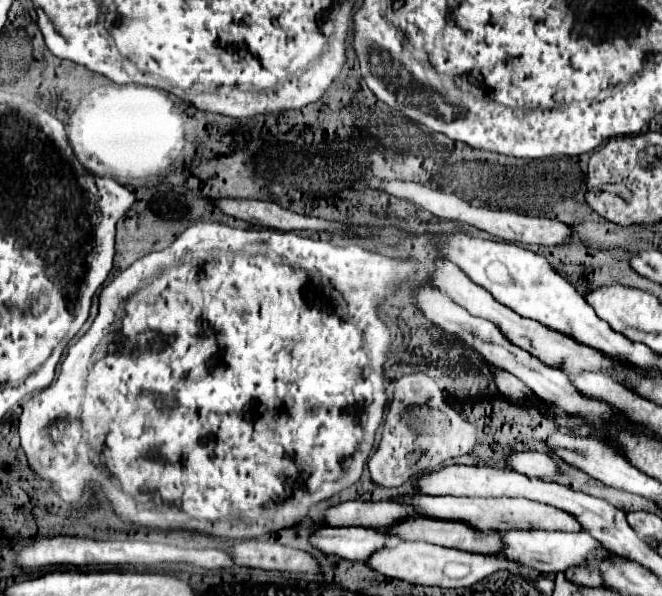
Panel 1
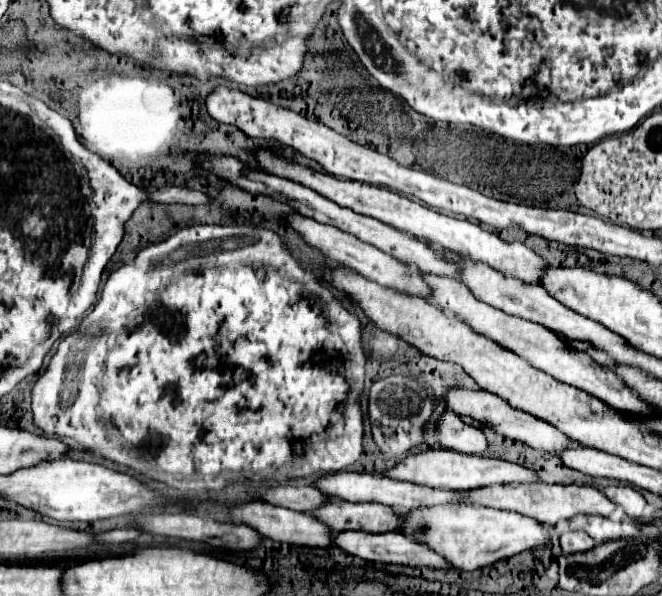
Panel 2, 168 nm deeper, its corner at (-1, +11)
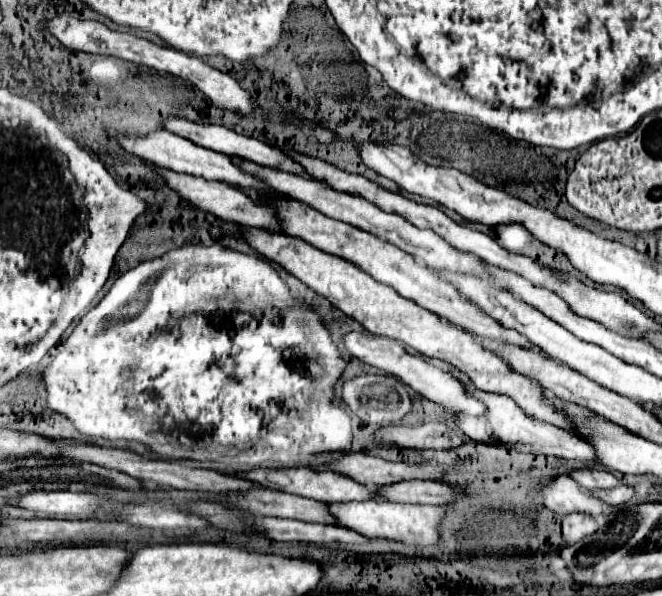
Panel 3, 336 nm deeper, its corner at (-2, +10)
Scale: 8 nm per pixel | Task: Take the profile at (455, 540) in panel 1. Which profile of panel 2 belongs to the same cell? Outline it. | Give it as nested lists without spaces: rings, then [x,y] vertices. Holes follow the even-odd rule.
[[[332,500],[332,504],[324,504],[324,508],[318,508],[316,518],[324,520],[330,528],[344,532],[344,530],[364,530],[364,532],[400,532],[402,530],[402,516],[396,514],[394,508],[376,504],[376,502],[344,502],[344,500]]]

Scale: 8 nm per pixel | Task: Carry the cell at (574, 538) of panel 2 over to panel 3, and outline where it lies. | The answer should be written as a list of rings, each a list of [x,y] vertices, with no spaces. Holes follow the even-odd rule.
[[[569,513],[563,517],[563,537],[565,543],[581,541],[583,537],[591,535],[597,531],[597,521],[593,515],[587,513]]]

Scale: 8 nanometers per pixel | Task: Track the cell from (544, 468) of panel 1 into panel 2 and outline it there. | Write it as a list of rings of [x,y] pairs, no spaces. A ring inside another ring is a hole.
[[[446,410],[438,418],[438,424],[444,430],[442,448],[458,450],[464,454],[482,454],[484,450],[488,450],[488,440],[484,438],[482,428],[464,424],[464,420],[460,416],[456,416],[454,412]]]

